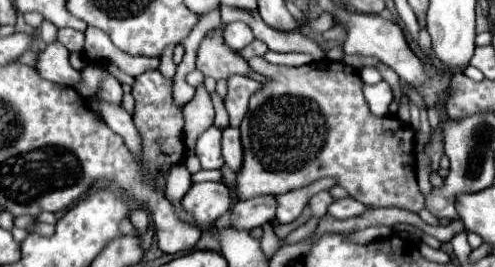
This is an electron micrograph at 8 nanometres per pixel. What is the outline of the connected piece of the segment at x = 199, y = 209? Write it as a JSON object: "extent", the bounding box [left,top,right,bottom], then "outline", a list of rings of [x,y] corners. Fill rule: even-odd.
{"extent":[182,183,232,231],"outline":[[[192,183],[190,191],[182,197],[184,211],[194,219],[200,231],[206,231],[216,223],[232,205],[230,189],[224,183]]]}

